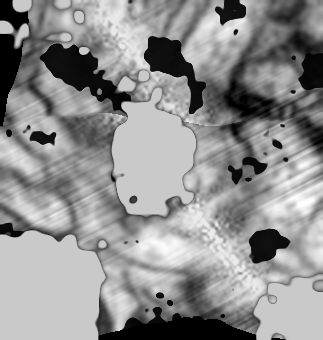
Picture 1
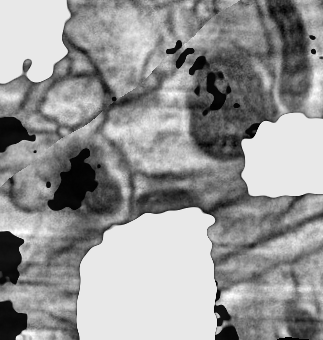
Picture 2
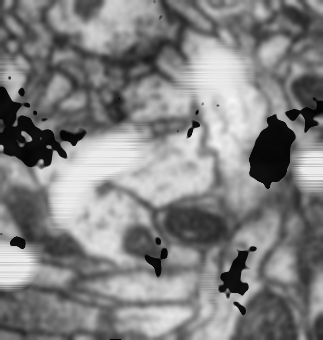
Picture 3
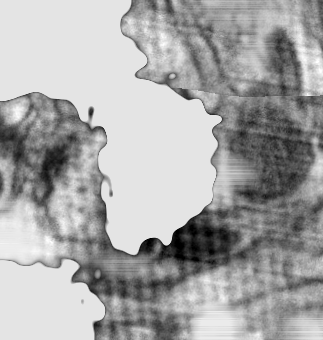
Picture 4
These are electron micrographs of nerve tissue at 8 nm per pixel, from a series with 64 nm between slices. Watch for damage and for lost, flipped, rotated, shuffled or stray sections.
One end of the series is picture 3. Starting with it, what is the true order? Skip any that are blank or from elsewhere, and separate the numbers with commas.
3, 1, 4, 2

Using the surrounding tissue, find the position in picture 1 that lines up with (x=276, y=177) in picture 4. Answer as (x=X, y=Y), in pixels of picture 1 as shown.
(x=88, y=127)

